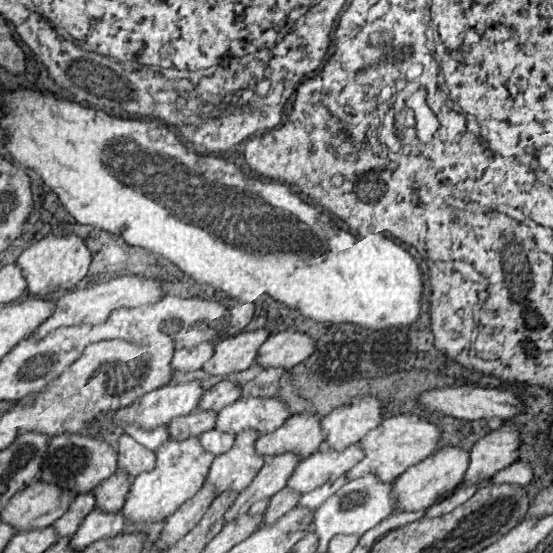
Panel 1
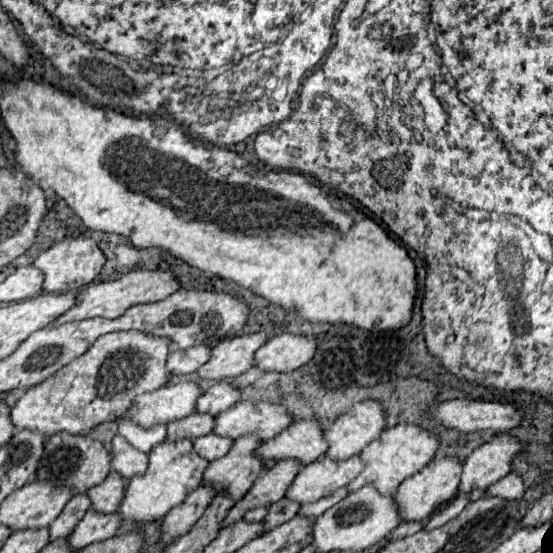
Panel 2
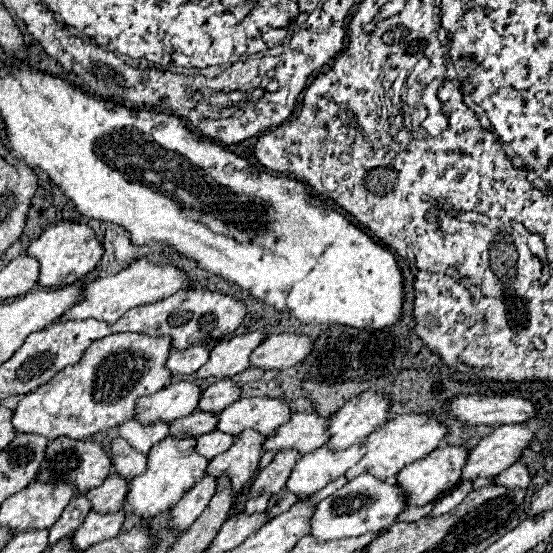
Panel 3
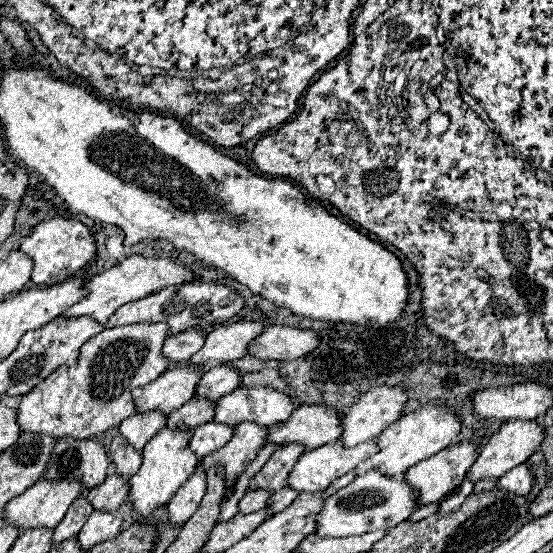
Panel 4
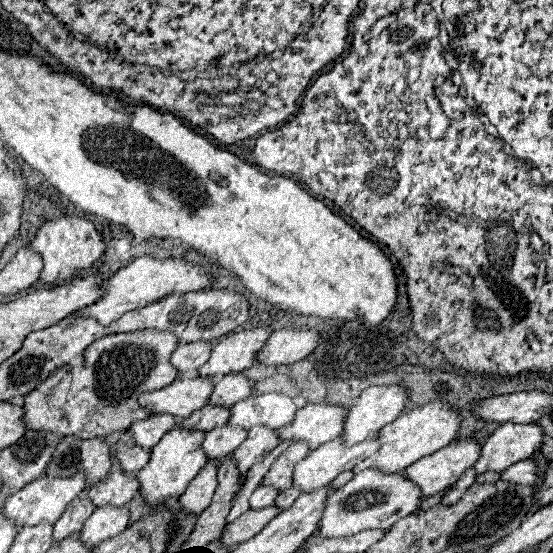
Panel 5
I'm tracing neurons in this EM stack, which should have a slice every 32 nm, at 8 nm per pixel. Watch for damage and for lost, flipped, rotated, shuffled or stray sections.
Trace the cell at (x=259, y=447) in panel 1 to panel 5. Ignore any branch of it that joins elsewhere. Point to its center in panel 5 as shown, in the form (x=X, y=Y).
(x=317, y=423)

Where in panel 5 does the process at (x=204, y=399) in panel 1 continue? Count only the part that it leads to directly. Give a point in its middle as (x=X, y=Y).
(x=235, y=387)

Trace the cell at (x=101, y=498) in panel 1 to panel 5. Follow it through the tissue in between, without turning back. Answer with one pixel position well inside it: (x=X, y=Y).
(x=119, y=488)

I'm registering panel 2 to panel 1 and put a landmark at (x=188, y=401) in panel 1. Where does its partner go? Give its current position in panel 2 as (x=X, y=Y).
(x=182, y=405)

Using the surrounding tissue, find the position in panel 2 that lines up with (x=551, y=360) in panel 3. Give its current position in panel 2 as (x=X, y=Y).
(x=549, y=364)

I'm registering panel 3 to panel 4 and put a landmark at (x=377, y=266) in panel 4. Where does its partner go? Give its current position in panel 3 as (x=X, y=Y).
(x=374, y=266)

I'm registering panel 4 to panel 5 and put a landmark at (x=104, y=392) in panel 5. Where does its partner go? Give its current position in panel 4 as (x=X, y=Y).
(x=100, y=389)

